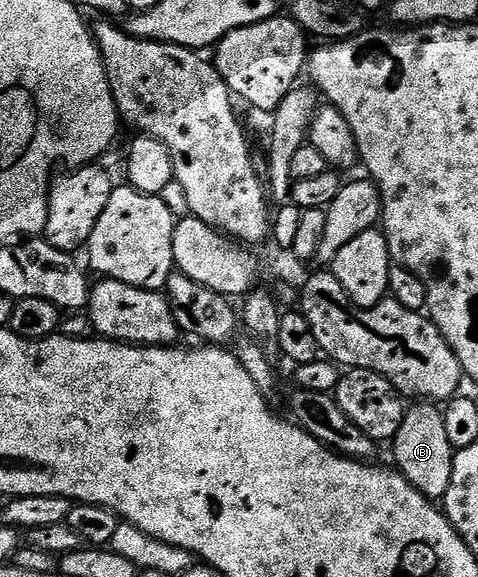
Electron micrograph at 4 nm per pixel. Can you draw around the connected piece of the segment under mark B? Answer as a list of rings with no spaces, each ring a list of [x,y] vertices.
[[[417,403],[413,406],[406,410],[403,425],[391,445],[397,461],[395,465],[417,491],[437,501],[444,498],[449,488],[455,452],[447,438],[442,410],[431,403]]]

